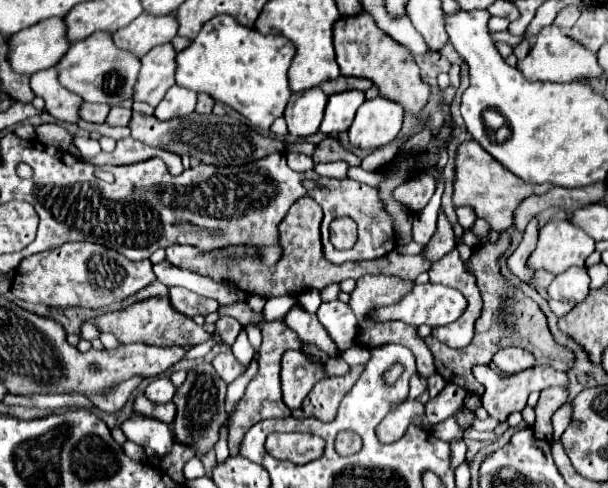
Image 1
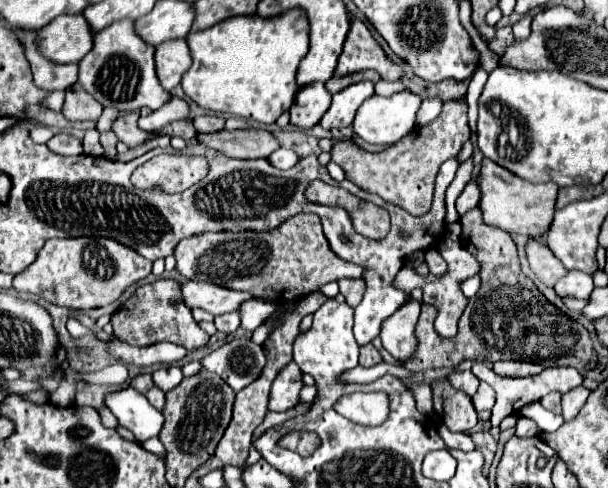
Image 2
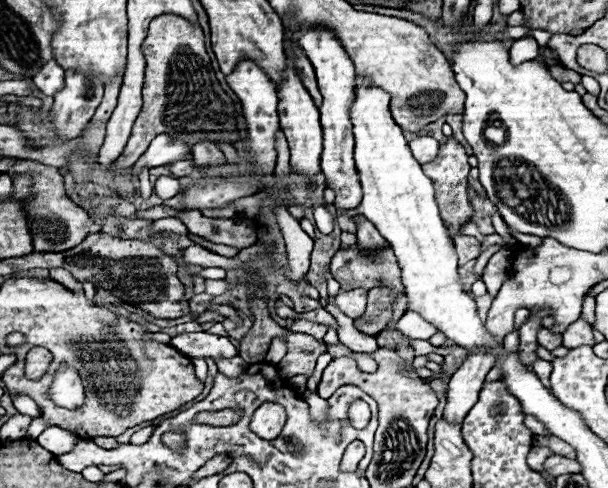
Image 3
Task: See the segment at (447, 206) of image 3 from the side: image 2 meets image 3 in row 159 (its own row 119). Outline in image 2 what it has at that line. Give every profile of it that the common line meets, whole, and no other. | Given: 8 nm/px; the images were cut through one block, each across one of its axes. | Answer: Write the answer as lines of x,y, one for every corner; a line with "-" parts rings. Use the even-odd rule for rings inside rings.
446,100
440,116
434,122
426,126
418,126
408,136
404,136
404,140
388,146
384,152
378,154
366,152
350,142
334,142
330,150
332,162
342,166
346,178
356,186
374,192
388,202
400,204
404,210
408,210
414,216
422,216
428,212
432,204
434,178
440,164
448,158
454,158
462,148
462,144
470,138
466,110
468,110
466,102

